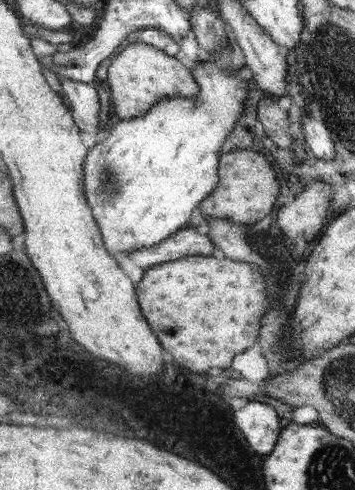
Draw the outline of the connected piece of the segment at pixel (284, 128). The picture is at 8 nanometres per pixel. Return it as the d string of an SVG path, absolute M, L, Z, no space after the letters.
M264 95L258 102L257 120L265 129L266 136L282 149L295 146L295 137L290 132L289 111L282 109L278 99L272 95Z

